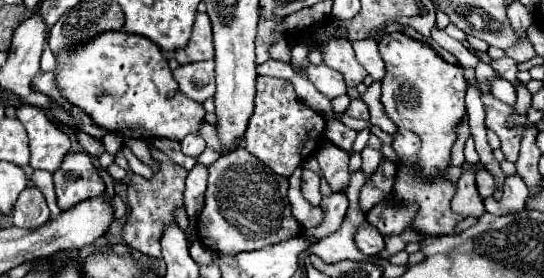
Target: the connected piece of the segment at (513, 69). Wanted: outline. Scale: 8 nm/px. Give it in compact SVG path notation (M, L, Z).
M504 56L503 58L493 60L490 64L501 78L510 81L513 85L522 84L517 82L517 63L512 58Z

